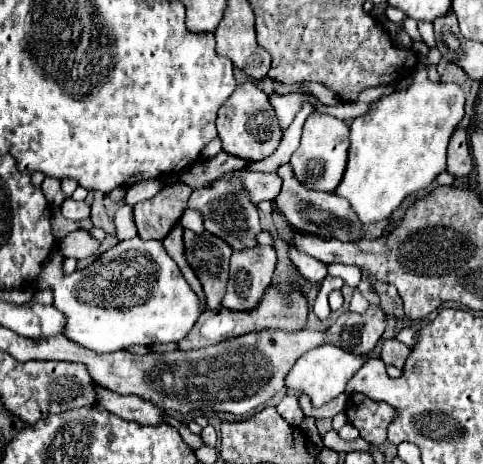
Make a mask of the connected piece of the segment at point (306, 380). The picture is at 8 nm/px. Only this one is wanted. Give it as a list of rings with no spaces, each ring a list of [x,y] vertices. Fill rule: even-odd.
[[[319,345],[307,353],[303,353],[293,369],[289,371],[289,375],[285,377],[285,387],[287,389],[295,389],[303,395],[307,395],[311,399],[311,403],[315,407],[321,407],[323,403],[339,397],[341,393],[345,393],[347,389],[347,381],[359,371],[359,367],[363,365],[363,357],[359,355],[353,355],[353,353],[347,353],[339,347],[333,347],[333,345]]]

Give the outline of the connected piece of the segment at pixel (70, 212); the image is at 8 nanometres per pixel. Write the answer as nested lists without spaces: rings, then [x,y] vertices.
[[[65,199],[61,205],[61,213],[67,219],[73,221],[81,221],[89,217],[89,205],[85,201],[75,201],[75,199]]]

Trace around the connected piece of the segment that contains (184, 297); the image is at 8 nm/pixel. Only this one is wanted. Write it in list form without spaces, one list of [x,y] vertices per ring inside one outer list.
[[[157,239],[121,241],[85,271],[75,273],[79,275],[63,275],[61,253],[55,251],[37,283],[41,289],[53,289],[53,305],[67,319],[67,337],[97,353],[113,353],[133,345],[179,343],[199,317],[197,295]]]

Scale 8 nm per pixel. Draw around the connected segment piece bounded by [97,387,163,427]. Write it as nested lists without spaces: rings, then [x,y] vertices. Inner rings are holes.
[[[103,387],[99,389],[99,407],[129,419],[129,421],[137,421],[141,425],[161,425],[163,423],[163,409],[159,409],[157,405],[153,405],[151,401],[145,401],[137,395],[119,395],[113,391],[107,391]]]

